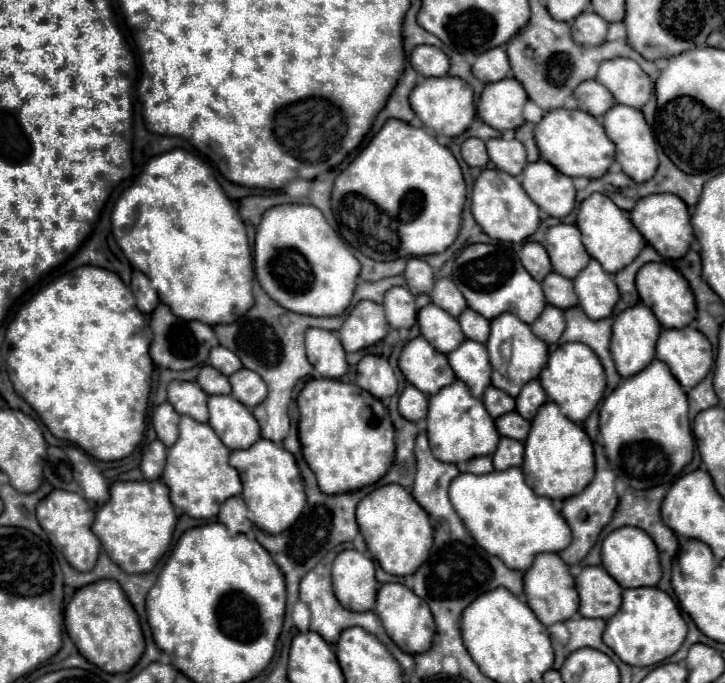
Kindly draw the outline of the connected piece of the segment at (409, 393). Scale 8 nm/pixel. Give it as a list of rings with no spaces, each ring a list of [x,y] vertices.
[[[408,384],[404,388],[404,392],[400,394],[398,412],[406,420],[410,420],[410,422],[418,422],[418,420],[426,418],[426,412],[428,412],[428,396],[424,392],[420,392],[416,386]]]

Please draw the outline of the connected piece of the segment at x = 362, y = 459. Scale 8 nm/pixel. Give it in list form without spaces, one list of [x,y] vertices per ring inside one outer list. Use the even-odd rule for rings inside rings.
[[[318,378],[306,382],[302,392],[298,394],[296,404],[300,410],[298,438],[302,444],[302,454],[310,470],[316,474],[318,486],[324,494],[334,496],[360,490],[364,486],[376,484],[388,472],[390,464],[394,462],[394,426],[388,410],[378,398],[372,398],[372,394],[360,390],[356,384],[346,384],[338,379]],[[364,410],[372,410],[372,416],[364,418],[362,416]]]

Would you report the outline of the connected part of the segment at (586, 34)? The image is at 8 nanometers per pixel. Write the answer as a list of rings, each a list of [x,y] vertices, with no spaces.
[[[584,10],[584,14],[576,16],[572,22],[572,38],[582,46],[600,46],[606,42],[608,22],[600,18],[592,10]]]

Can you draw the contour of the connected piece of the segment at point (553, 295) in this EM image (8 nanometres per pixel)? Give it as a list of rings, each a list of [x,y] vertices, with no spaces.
[[[556,272],[548,274],[542,280],[542,290],[544,290],[546,302],[560,308],[560,310],[566,310],[566,308],[572,308],[572,306],[578,304],[572,280],[564,278],[564,276],[556,274]]]

